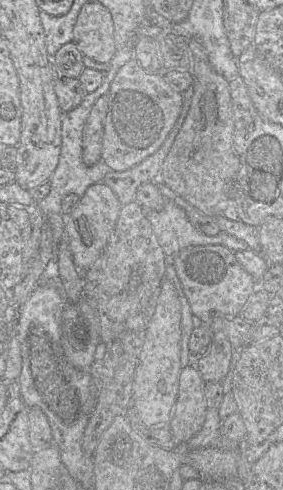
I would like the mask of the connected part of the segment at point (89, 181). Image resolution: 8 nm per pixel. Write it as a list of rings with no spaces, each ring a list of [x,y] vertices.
[[[110,69],[107,72],[103,72],[105,76],[101,85],[95,91],[87,93],[76,108],[62,114],[61,153],[58,165],[50,178],[51,190],[46,198],[36,203],[37,208],[46,216],[47,226],[52,230],[54,240],[58,244],[66,240],[66,221],[68,216],[64,216],[61,211],[63,199],[69,194],[76,194],[81,199],[90,186],[103,183],[106,174],[109,171],[113,171],[102,159],[92,166],[85,165],[82,159],[82,133],[92,106],[110,88],[111,79],[115,71],[116,69]]]

